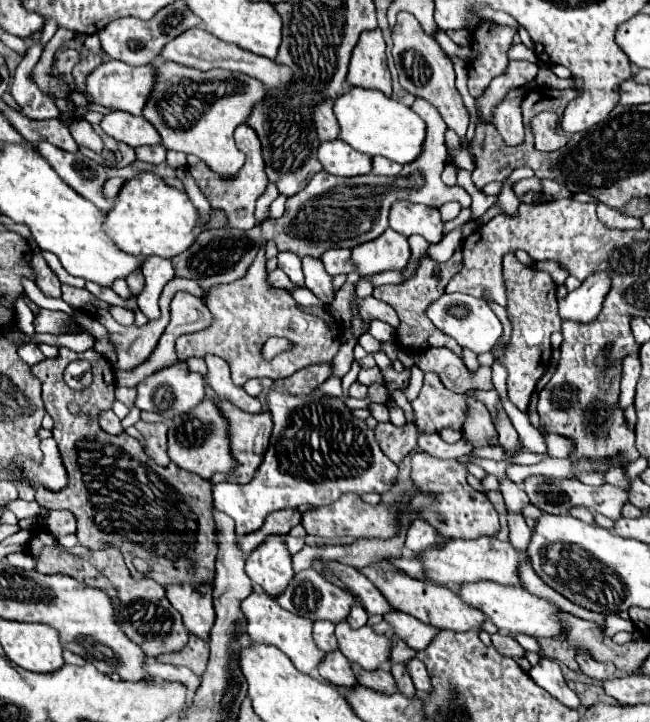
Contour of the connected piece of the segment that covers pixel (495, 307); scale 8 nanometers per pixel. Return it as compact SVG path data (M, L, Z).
M486 299L486 303L492 307L492 311L498 315L498 319L502 321L502 325L504 325L504 335L502 335L502 339L506 341L506 337L510 335L510 321L508 321L508 317L506 317L506 309L502 307L502 305L498 305L498 303L494 303L492 299Z

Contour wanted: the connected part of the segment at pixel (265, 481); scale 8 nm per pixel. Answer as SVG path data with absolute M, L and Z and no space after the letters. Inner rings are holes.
M282 391L268 393L268 407L274 419L274 431L270 447L262 465L258 467L254 479L246 485L240 483L218 483L214 485L214 507L230 515L236 523L236 535L252 533L262 527L268 513L276 509L300 507L300 505L330 505L338 501L344 493L380 493L384 495L396 485L398 465L392 463L378 447L374 431L366 427L362 419L352 417L352 411L342 403L342 399L328 397L320 391L308 395L288 395Z

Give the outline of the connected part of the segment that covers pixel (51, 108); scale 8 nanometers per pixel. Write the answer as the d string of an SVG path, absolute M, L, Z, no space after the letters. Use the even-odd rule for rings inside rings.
M48 19L45 22L40 43L30 47L28 53L24 55L24 59L20 61L16 73L14 73L14 83L12 83L10 93L16 99L16 103L20 105L22 113L26 113L26 117L48 119L48 117L58 117L60 115L54 101L48 99L46 95L42 95L40 87L36 85L36 81L32 77L32 71L34 71L36 63L40 61L44 47L57 29L58 26L54 20Z

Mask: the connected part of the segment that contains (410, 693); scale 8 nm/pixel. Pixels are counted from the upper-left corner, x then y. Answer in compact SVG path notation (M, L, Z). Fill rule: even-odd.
M400 663L400 665L392 665L390 673L394 675L394 681L396 681L396 685L398 685L398 693L402 693L404 697L414 697L414 695L416 695L416 689L414 689L414 685L412 685L412 679L410 679L410 675L406 673L406 669L404 669L402 663Z

